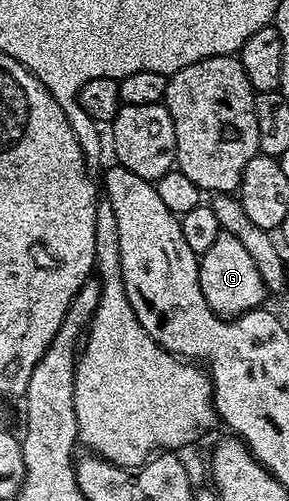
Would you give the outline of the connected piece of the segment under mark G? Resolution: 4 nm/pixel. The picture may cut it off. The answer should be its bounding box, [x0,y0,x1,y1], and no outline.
[198,232,266,318]

